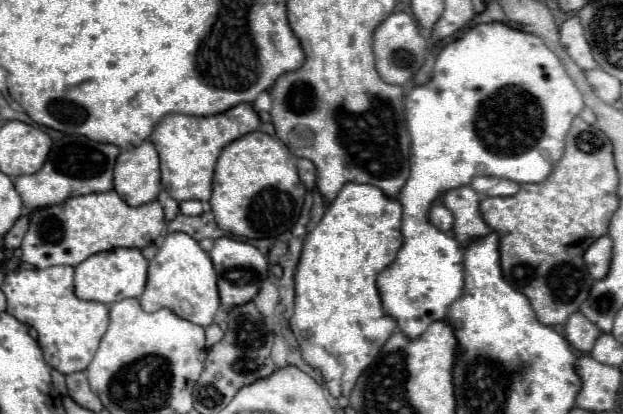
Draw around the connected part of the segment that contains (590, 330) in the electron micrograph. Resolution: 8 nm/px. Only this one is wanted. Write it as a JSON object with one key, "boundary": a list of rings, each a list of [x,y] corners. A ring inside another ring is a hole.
{"boundary":[[[577,311],[569,317],[565,325],[565,335],[575,349],[579,349],[581,353],[591,353],[593,343],[597,341],[597,335],[601,335],[601,329],[595,323],[589,323],[589,319],[581,315],[581,311]]]}

